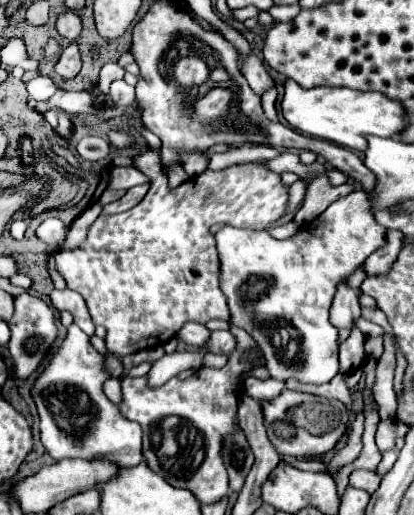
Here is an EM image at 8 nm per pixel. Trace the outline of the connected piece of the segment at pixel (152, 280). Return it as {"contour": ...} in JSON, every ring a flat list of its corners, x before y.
{"contour":[[149,146,145,151,137,153,133,157,133,167,151,179,151,189,143,201,125,213,99,217,91,225,87,241,81,249,59,251,55,255,57,269,65,277,67,287,83,295,93,323,107,329,107,353,103,355,103,365,109,377,119,377,123,373,121,359,125,355,137,353,137,349,149,349,167,343,187,321,229,321,227,297,219,285,221,261,215,235,209,227,215,223,227,223,233,227,267,229,269,223,281,219,287,205,287,187,281,183,281,177,257,163,231,165,221,171,207,169,175,189,169,187,167,175,163,173,160,150]]}

